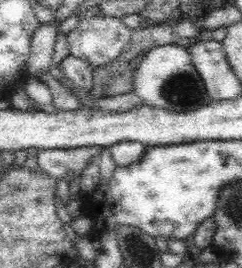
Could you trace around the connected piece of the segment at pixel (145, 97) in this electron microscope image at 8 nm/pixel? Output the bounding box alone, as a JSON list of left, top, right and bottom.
[133,43,212,112]

